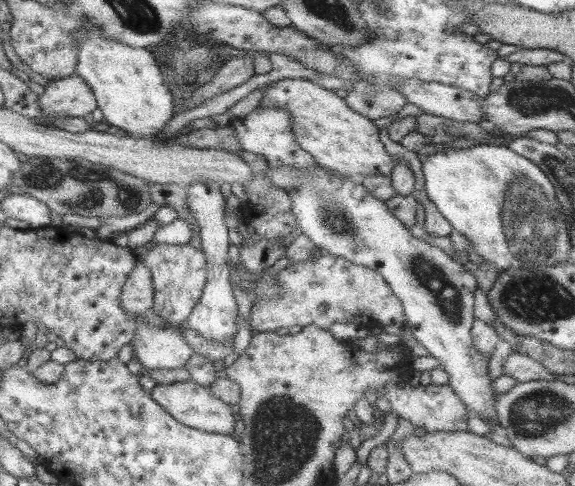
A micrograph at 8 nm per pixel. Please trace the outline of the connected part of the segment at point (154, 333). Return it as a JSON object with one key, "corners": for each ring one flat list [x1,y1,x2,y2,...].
{"corners":[[143,317,136,318,137,328,133,333,130,345,133,346,134,359,147,369,176,369,184,368,189,360,189,357,195,352,191,345,184,339,181,334,180,327,176,326,163,326,163,325,150,325,144,321]]}

